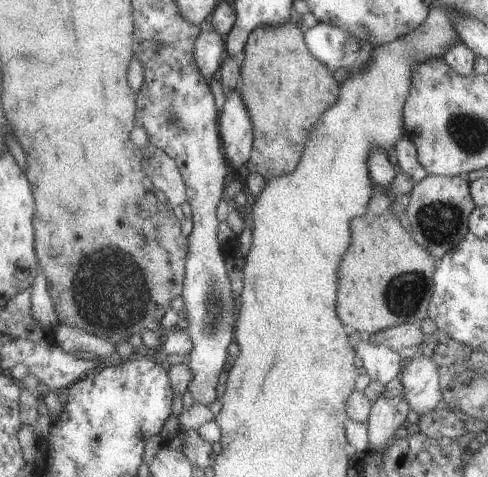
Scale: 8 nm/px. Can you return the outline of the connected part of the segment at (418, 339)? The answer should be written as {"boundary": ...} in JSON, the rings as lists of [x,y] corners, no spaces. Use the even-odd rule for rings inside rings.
{"boundary":[[[402,324],[379,331],[367,339],[374,345],[401,352],[403,348],[420,345],[423,342],[423,332],[418,324]]]}

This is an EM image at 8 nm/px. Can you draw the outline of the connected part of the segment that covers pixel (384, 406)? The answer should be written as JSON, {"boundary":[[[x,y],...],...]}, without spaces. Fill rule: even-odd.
{"boundary":[[[399,374],[386,384],[385,392],[374,402],[368,422],[369,452],[384,453],[396,438],[397,428],[403,427],[403,422],[407,421],[412,408],[402,378],[403,375]]]}

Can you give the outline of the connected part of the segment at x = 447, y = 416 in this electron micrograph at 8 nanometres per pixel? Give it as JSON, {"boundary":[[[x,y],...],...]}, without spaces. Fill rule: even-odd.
{"boundary":[[[438,406],[429,415],[423,415],[419,418],[419,432],[433,437],[434,439],[442,439],[449,437],[452,439],[458,439],[463,436],[470,436],[469,432],[465,429],[464,421],[443,406]]]}

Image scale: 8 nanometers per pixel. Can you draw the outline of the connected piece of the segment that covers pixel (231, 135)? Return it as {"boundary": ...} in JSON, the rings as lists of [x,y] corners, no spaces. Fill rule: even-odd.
{"boundary":[[[240,87],[226,99],[220,116],[224,152],[233,167],[248,164],[254,147],[254,124]]]}

